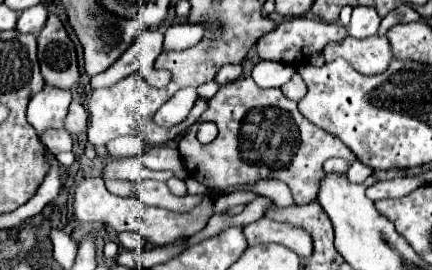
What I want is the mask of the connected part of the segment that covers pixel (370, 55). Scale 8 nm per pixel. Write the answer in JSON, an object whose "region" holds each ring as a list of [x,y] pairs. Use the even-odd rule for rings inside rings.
{"region":[[[380,35],[366,39],[346,37],[340,45],[330,43],[330,47],[326,47],[324,51],[324,57],[328,63],[342,57],[362,75],[378,75],[388,69],[392,61],[392,51],[388,39]]]}

